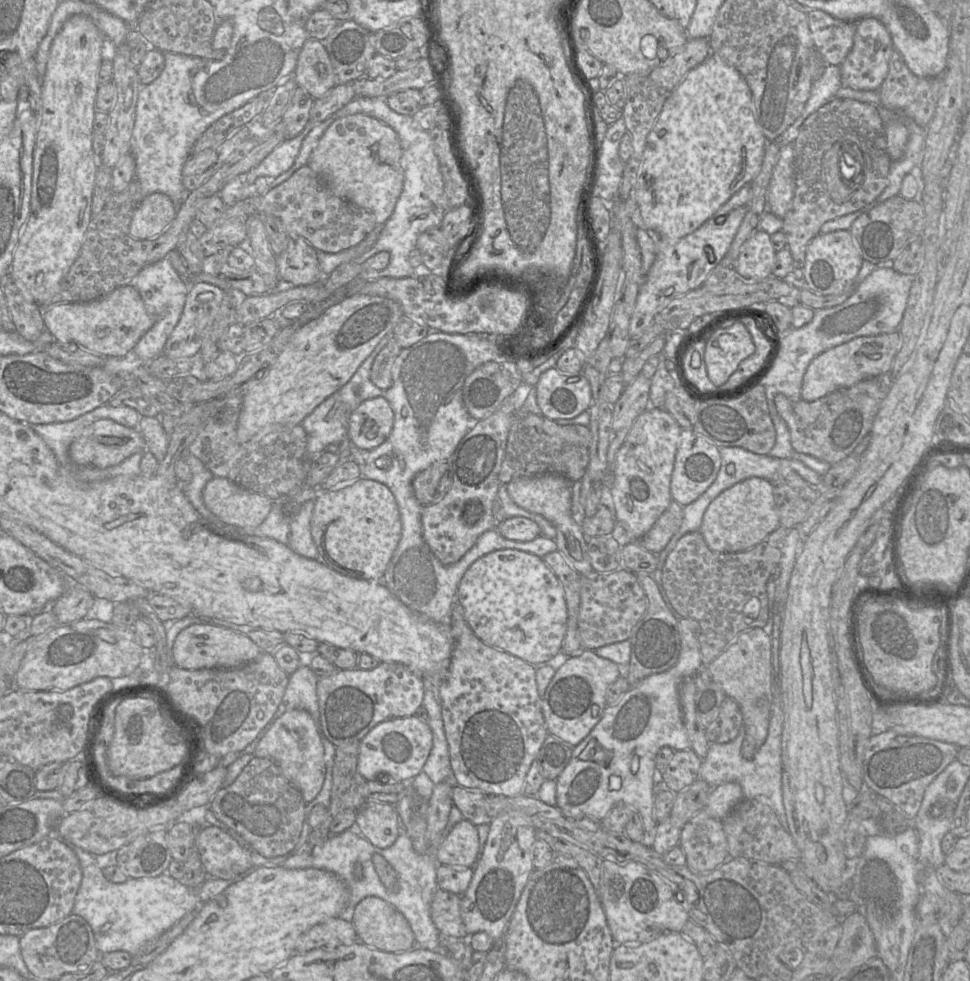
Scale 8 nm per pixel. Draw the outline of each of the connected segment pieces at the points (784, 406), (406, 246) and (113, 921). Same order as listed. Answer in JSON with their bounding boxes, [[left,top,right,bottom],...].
[[775,373,893,464],[267,97,449,281],[71,846,231,955]]

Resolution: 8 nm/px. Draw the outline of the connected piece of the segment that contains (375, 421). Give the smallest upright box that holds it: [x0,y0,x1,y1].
[348,397,394,450]

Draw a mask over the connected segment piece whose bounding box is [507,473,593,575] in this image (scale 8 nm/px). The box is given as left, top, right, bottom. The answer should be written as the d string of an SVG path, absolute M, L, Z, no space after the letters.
M541 474L521 477L510 481L507 490L512 501L519 507L546 518L555 528L557 551L562 553L570 565L581 575L593 571L582 528L571 516L571 482L558 474Z

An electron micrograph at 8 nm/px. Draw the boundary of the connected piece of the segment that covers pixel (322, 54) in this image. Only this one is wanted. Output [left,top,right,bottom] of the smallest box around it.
[292,38,337,99]

